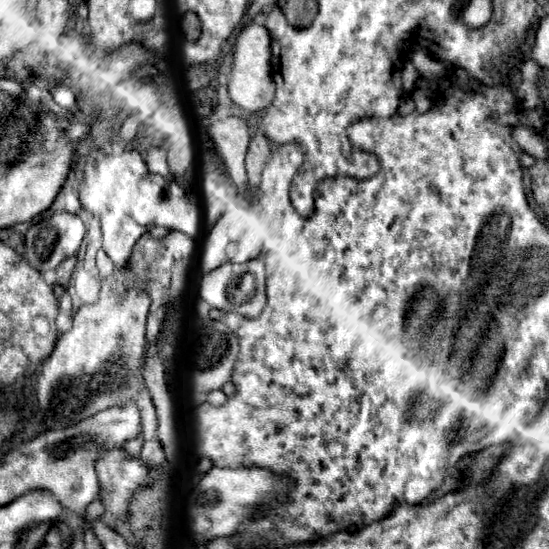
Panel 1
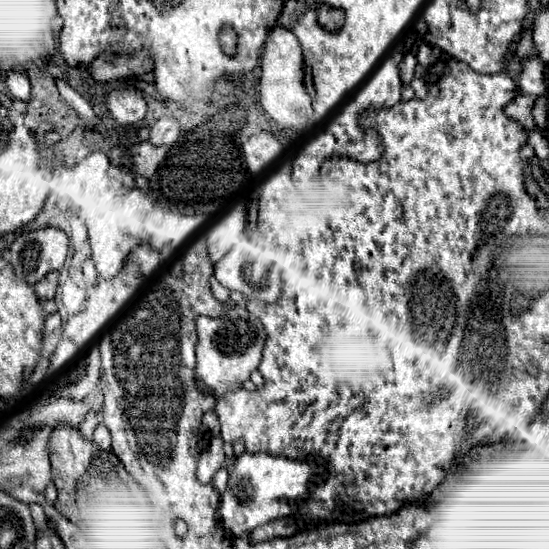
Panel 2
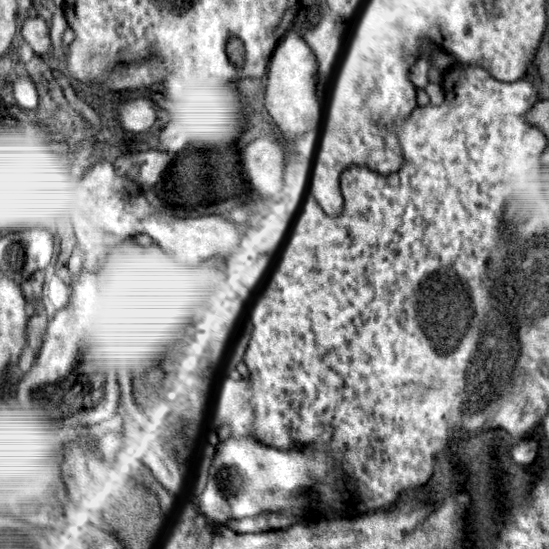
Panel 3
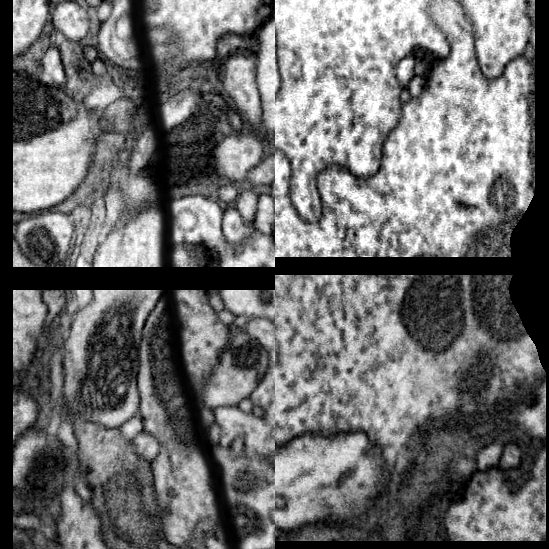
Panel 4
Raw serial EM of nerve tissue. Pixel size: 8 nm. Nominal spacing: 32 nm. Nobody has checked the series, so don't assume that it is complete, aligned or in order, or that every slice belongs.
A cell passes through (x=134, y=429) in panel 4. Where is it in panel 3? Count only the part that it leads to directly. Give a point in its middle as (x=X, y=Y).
(x=107, y=445)

